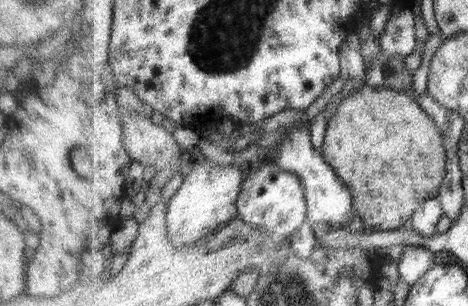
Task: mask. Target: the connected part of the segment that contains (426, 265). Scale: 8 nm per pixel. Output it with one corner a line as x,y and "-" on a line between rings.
403,246
402,253
397,260
401,281
405,281
409,285
409,288
411,288
416,281
420,280
429,270
432,270
438,261
439,255
428,247

